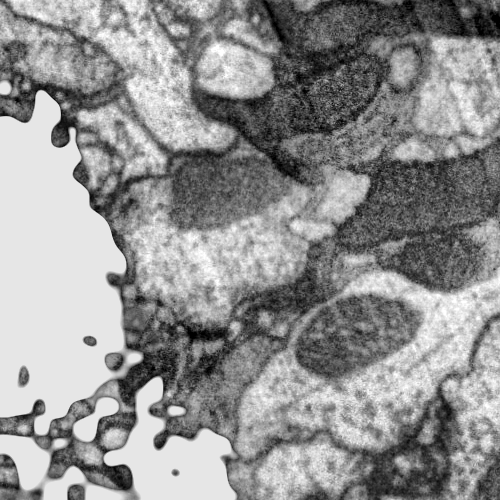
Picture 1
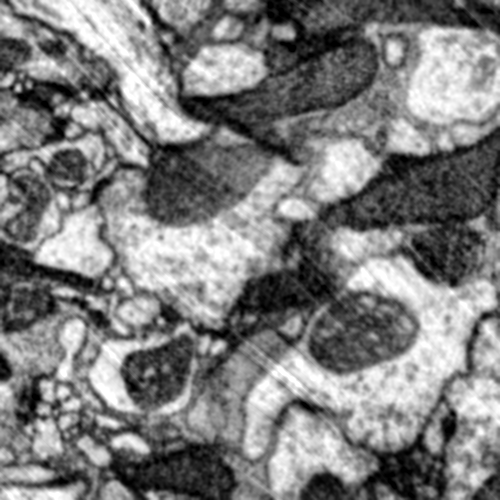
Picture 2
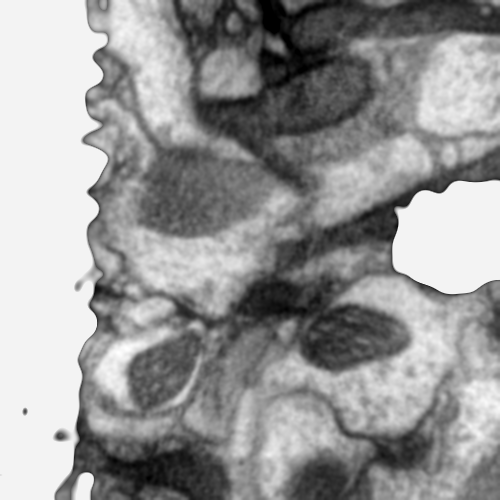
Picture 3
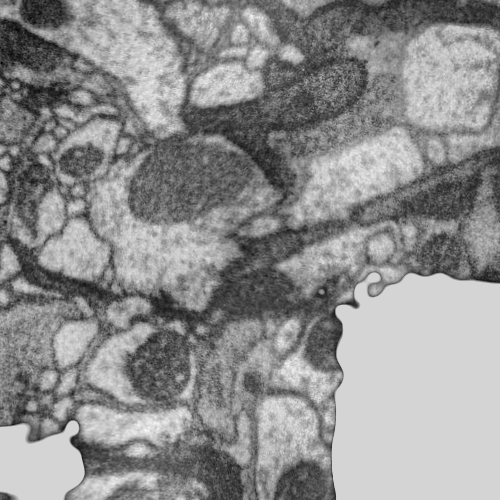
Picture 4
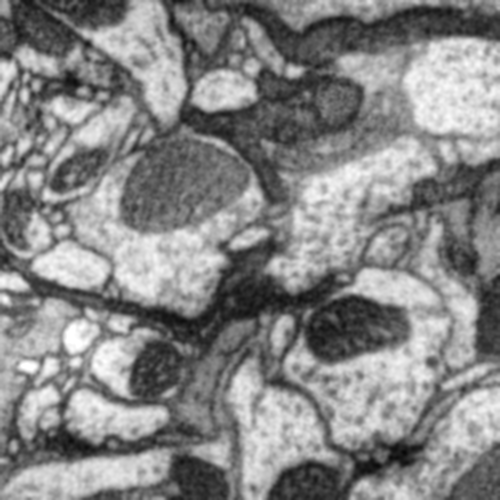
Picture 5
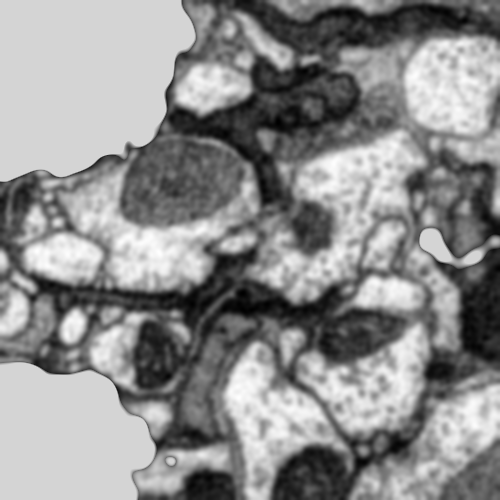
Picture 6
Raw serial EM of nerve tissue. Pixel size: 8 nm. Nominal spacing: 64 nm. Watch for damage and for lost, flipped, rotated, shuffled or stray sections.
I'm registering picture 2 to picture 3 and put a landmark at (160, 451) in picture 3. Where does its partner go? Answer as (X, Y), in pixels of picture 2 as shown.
(169, 452)

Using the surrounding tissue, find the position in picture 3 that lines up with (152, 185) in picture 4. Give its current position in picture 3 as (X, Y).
(158, 198)

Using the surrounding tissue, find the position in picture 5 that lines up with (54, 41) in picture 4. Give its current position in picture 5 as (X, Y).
(70, 23)

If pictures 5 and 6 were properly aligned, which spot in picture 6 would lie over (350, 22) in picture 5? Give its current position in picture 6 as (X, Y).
(357, 13)

